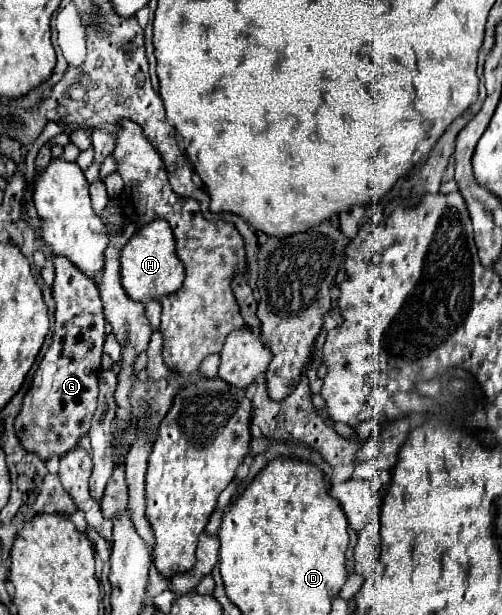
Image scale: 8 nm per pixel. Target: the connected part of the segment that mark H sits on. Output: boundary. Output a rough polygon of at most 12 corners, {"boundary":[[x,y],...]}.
{"boundary":[[163,219],[121,249],[121,285],[135,301],[175,293],[183,265]]}

